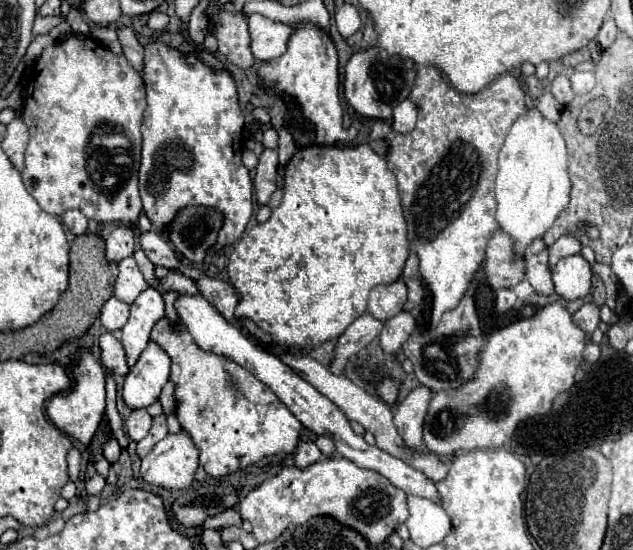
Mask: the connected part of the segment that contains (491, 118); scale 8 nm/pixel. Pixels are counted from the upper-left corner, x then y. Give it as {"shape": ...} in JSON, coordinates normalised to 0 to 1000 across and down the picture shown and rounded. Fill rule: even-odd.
{"shape":[[[660,120],[660,138],[657,138],[657,160],[651,160],[651,175],[648,182],[657,189],[660,196],[660,225],[657,233],[635,247],[626,240],[613,240],[610,244],[610,258],[613,258],[613,305],[629,320],[629,349],[632,349],[632,360],[635,360],[635,378],[638,378],[638,393],[641,393],[641,407],[645,407],[645,433],[648,433],[648,444],[651,451],[657,455],[660,469],[664,469],[664,498],[667,498],[667,509],[676,516],[679,531],[682,531],[682,582],[679,582],[679,593],[686,596],[692,585],[695,585],[695,575],[708,564],[708,560],[717,560],[724,549],[727,549],[727,538],[736,531],[749,495],[755,491],[755,484],[765,476],[765,458],[768,458],[768,444],[771,436],[780,429],[780,422],[787,418],[787,407],[784,407],[784,396],[780,396],[780,385],[784,385],[784,364],[780,364],[780,335],[784,331],[784,320],[787,316],[787,273],[790,265],[796,262],[796,251],[799,251],[799,240],[803,233],[809,229],[809,218],[815,211],[821,211],[821,204],[828,204],[831,189],[828,189],[828,167],[818,153],[818,145],[809,138],[809,135],[796,135],[790,142],[784,142],[777,153],[771,153],[771,160],[752,167],[752,171],[730,171],[724,164],[717,164],[711,156],[711,149],[695,135],[695,127],[689,120]]]}

